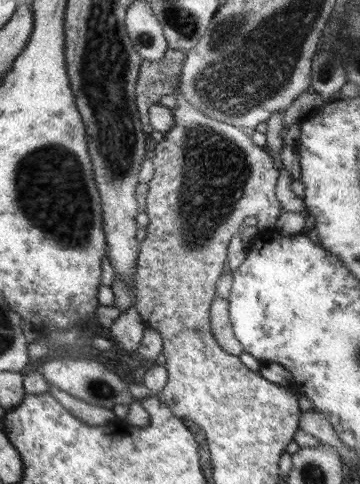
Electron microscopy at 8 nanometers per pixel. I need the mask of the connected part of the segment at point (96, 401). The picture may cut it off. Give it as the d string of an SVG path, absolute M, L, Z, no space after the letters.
M54 360L49 363L44 363L44 365L40 365L40 367L36 367L34 363L32 363L22 371L21 375L23 378L26 378L31 372L42 374L46 382L56 384L62 391L66 391L66 393L72 395L72 397L85 401L90 405L106 408L107 410L112 410L115 405L130 406L134 401L137 401L130 392L127 383L122 381L116 373L106 369L105 365L97 363L96 361Z

